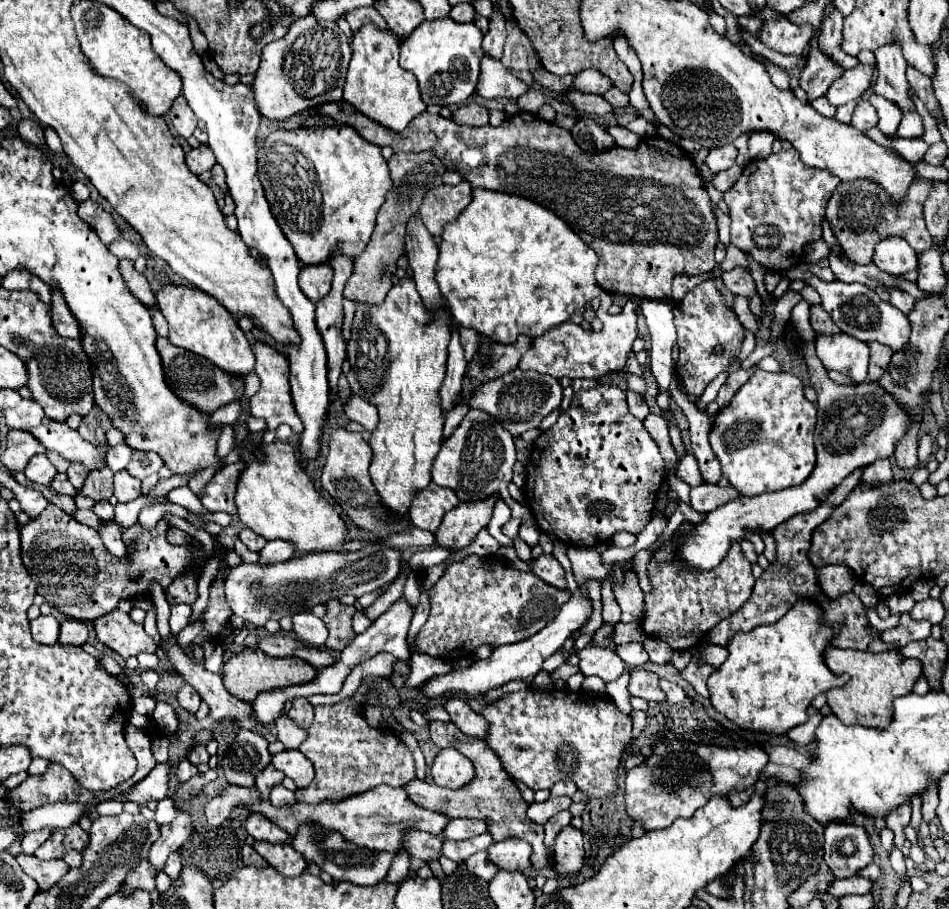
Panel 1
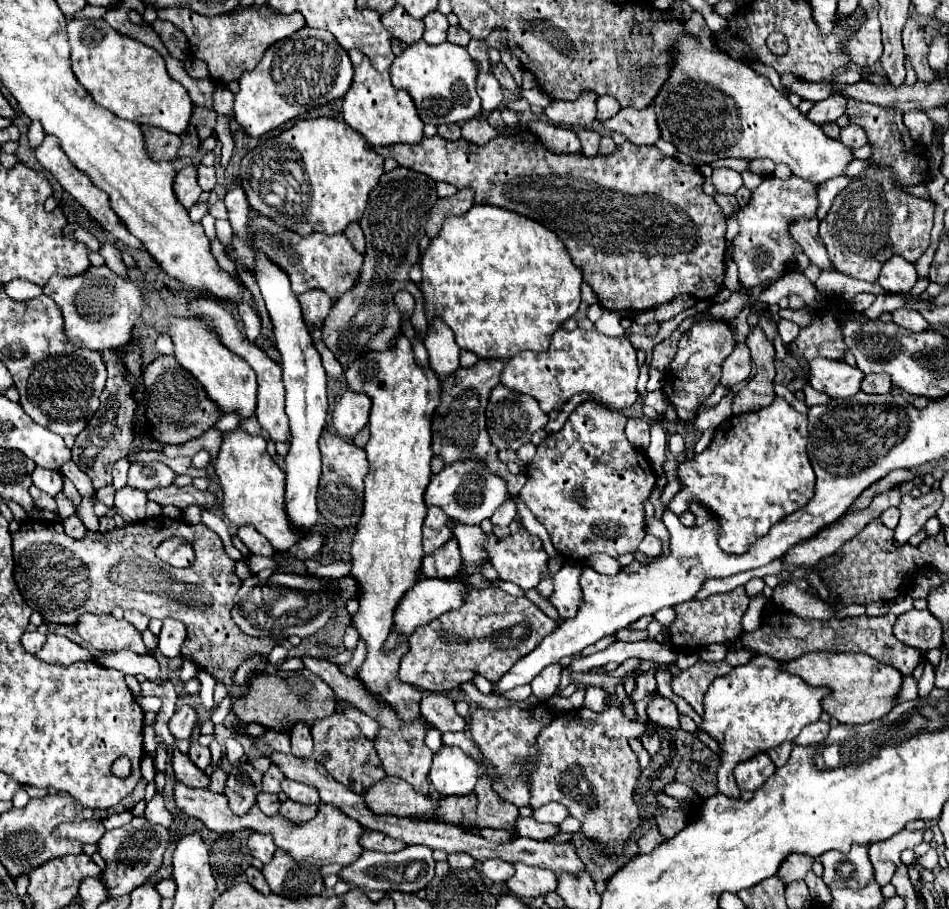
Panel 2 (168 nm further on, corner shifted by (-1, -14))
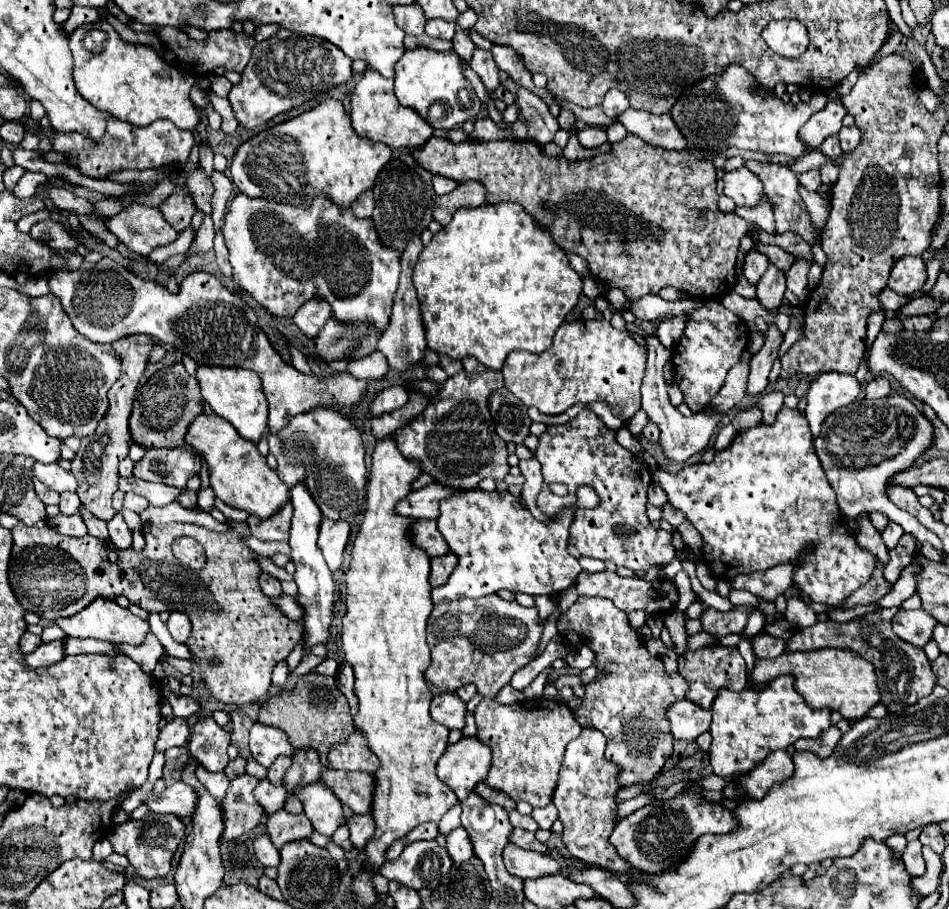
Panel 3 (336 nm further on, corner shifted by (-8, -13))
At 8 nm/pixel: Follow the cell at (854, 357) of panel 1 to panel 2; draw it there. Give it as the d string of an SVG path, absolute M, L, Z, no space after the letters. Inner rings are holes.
M815 358L811 360L809 384L831 398L851 398L861 390L863 376L865 374L857 366L849 366L843 360Z

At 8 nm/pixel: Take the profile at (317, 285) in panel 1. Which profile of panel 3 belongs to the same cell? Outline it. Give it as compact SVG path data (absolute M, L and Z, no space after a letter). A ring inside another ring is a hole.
M310 299L298 309L292 321L308 339L312 339L326 325L330 317L332 317L332 309L328 307L328 303L324 303L322 299Z

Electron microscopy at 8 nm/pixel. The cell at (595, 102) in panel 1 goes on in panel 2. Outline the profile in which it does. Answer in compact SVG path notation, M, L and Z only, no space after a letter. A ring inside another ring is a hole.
M653 106L643 108L643 110L623 108L617 116L605 120L603 126L605 130L625 134L625 138L637 146L643 146L643 144L653 146L659 138L659 128L655 122Z

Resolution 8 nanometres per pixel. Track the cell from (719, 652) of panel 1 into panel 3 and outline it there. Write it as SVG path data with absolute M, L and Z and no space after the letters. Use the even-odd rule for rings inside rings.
M766 633L756 635L752 639L752 645L754 645L754 653L758 659L776 659L778 655L782 655L786 651L784 639L778 639L778 637L772 637Z

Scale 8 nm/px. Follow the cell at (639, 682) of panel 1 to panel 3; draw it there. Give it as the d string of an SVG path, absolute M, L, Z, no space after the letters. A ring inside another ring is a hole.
M682 699L668 709L674 739L696 739L710 729L712 709L702 709L696 703Z

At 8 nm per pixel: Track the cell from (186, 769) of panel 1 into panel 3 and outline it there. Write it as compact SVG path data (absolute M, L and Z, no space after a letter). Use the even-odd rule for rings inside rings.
M198 767L196 769L196 777L198 781L208 789L208 793L216 799L216 801L222 801L228 787L230 787L230 781L226 777L226 773L210 773L210 771L204 771L204 767Z

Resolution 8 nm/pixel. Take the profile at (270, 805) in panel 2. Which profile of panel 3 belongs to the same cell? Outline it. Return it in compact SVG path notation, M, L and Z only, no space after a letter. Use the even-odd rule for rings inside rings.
M260 779L260 783L254 789L254 797L264 807L264 811L270 815L284 807L286 791L284 787L274 787L272 783L268 783L268 779Z

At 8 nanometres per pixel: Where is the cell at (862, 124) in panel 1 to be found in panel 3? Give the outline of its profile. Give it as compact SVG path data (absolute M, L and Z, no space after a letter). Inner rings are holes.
M856 125L852 127L842 127L840 133L838 133L838 139L840 139L840 147L844 153L852 151L858 143L860 143L860 129Z

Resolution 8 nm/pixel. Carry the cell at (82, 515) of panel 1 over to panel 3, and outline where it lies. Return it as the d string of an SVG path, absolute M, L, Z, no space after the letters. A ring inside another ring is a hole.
M58 513L56 517L52 517L52 521L48 519L48 523L52 523L52 527L60 533L60 535L70 535L70 537L84 537L88 535L88 529L82 521L82 517L76 513L76 515L62 515Z

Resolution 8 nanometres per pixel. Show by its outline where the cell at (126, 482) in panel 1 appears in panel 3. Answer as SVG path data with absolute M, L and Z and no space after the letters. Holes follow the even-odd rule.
M126 493L126 497L124 497L124 509L140 513L146 507L148 507L148 499L144 499L142 495L136 495L136 493Z

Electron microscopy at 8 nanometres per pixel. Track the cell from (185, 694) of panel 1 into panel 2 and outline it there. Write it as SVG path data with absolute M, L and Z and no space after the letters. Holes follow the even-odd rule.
M179 706L173 714L173 718L169 720L169 730L177 740L191 738L197 722L199 722L199 716L193 706Z

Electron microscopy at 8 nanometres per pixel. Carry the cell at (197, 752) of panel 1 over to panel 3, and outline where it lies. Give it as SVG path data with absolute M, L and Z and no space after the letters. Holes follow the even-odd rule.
M212 717L200 719L192 727L192 741L190 753L206 771L224 771L228 765L228 749L230 745L230 731L218 725Z

